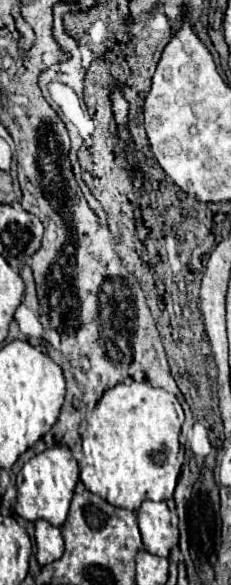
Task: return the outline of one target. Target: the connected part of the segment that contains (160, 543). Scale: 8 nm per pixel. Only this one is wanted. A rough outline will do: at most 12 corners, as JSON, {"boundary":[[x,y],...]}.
{"boundary":[[166,501],[137,509],[151,555],[184,560],[176,514]]}

